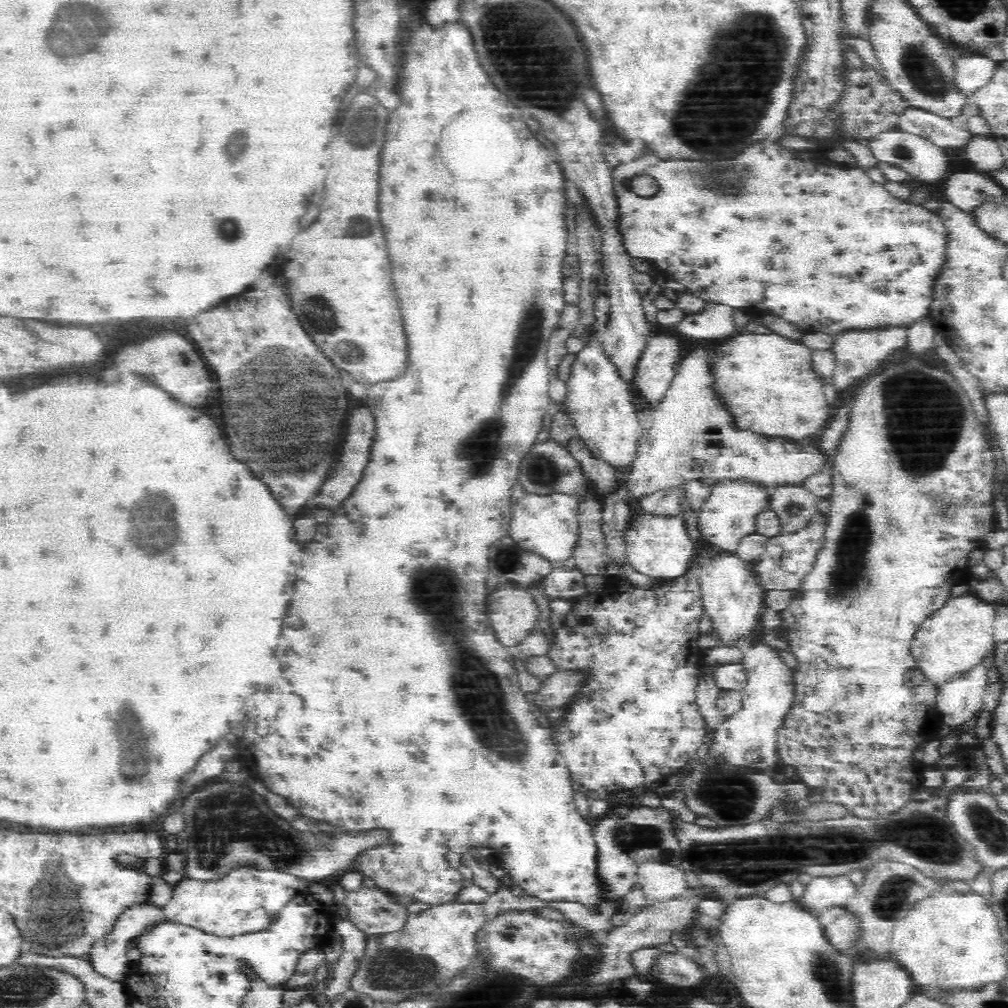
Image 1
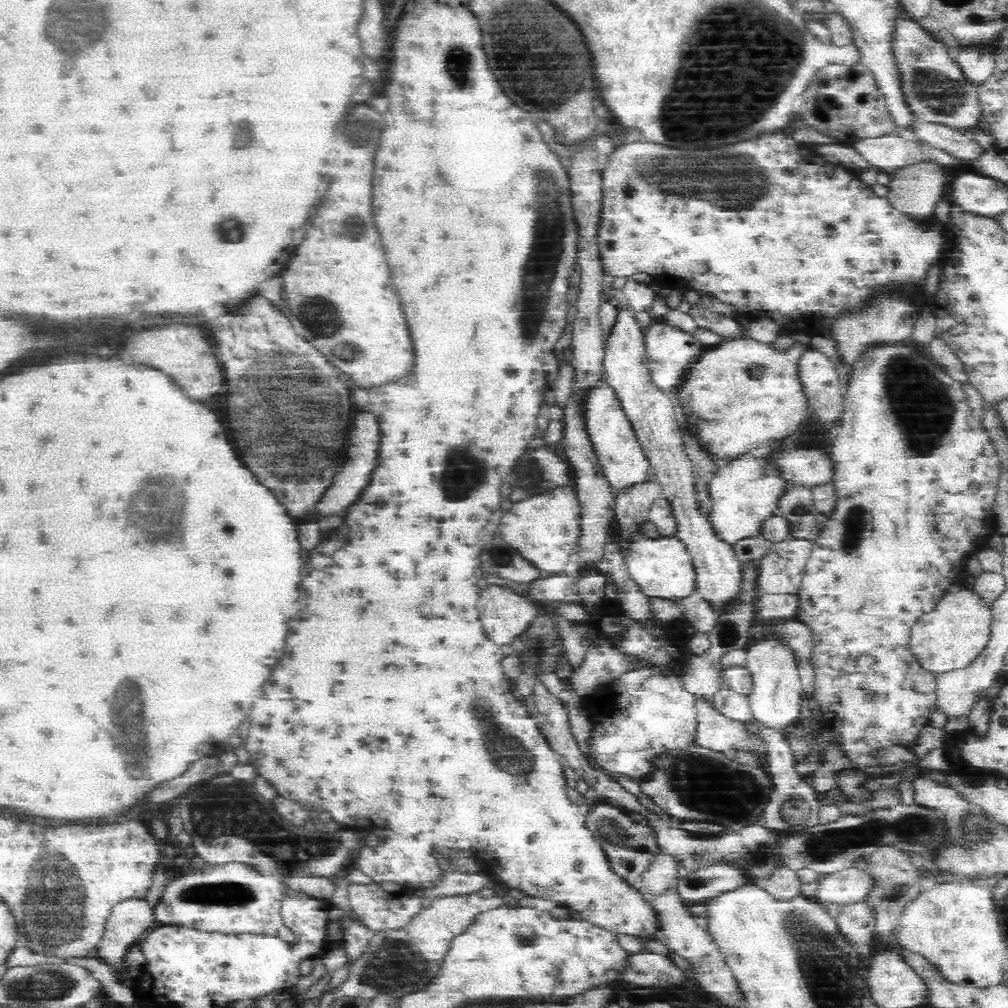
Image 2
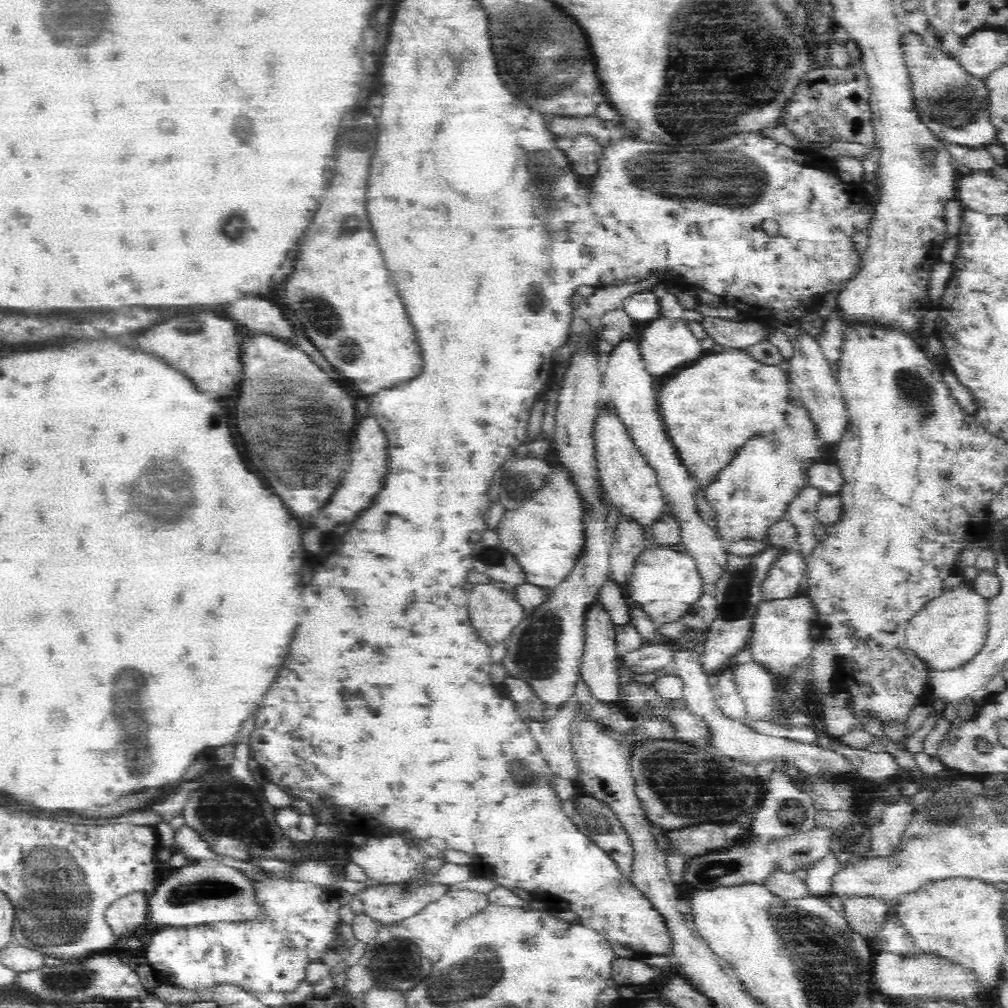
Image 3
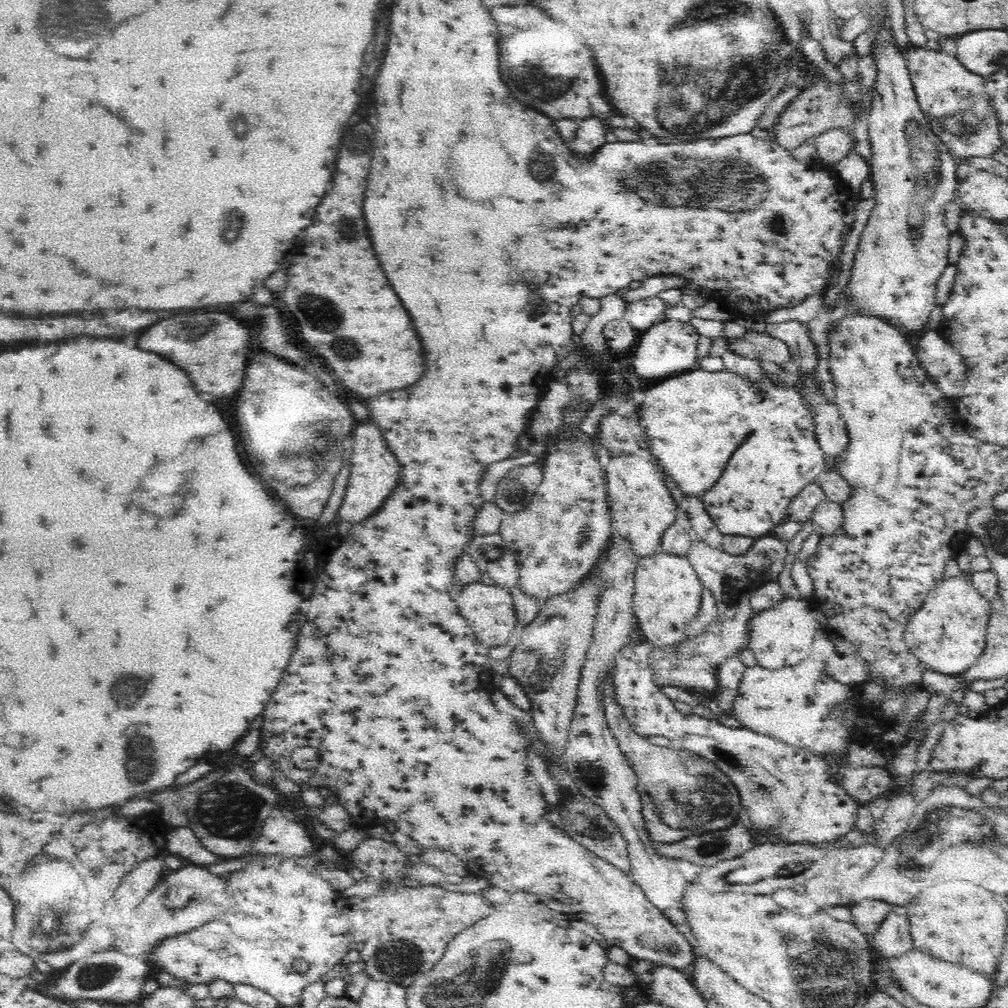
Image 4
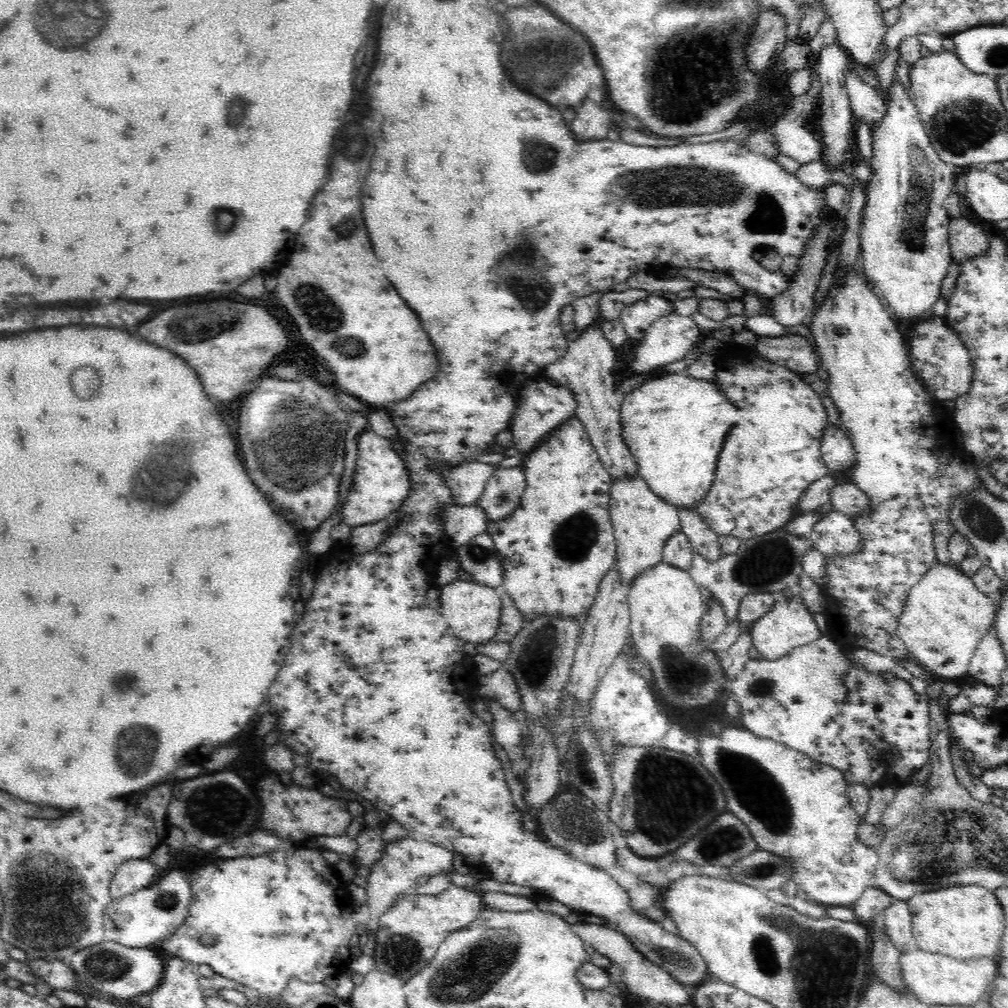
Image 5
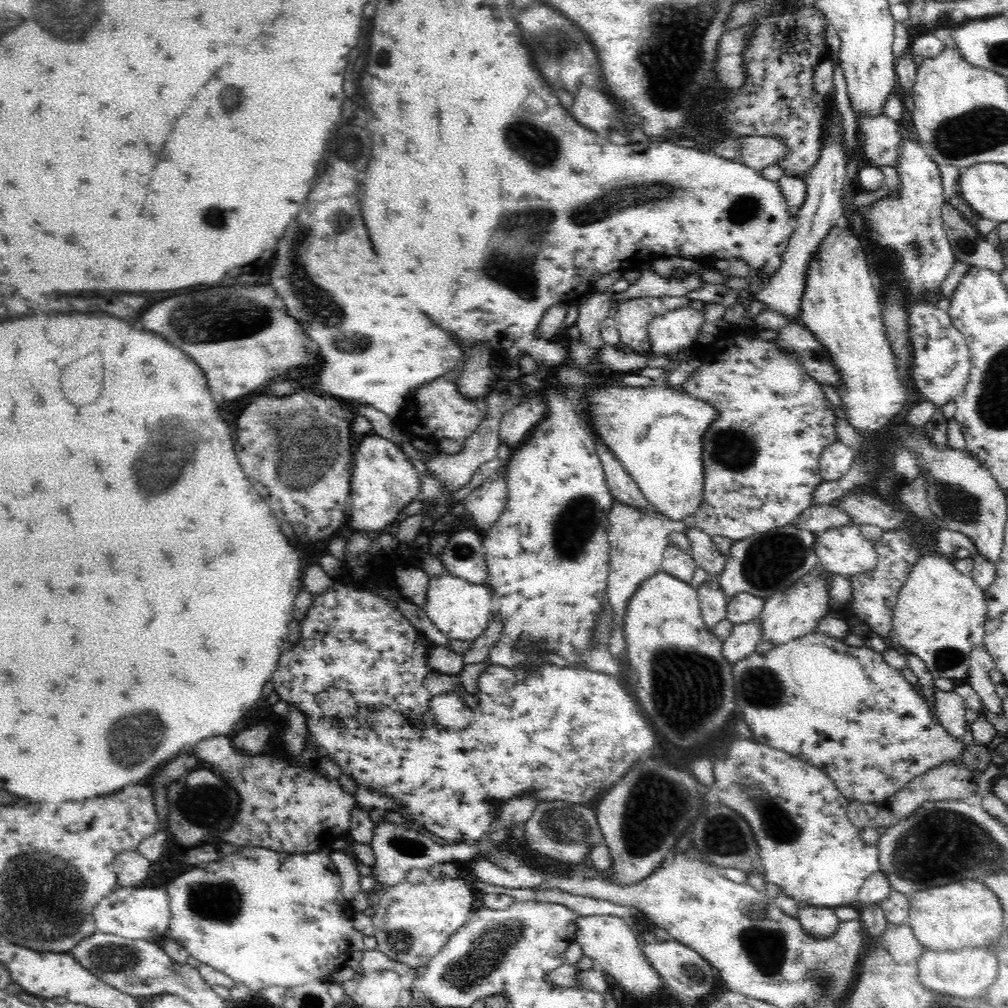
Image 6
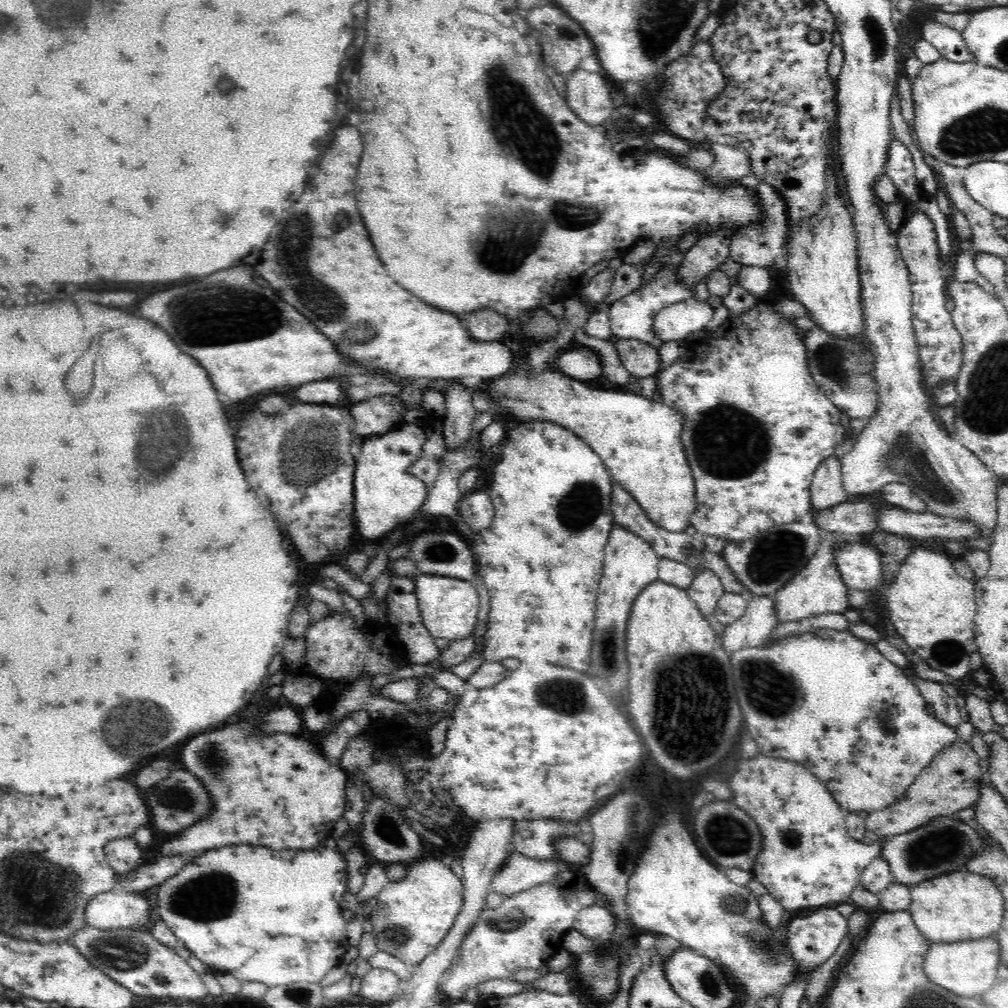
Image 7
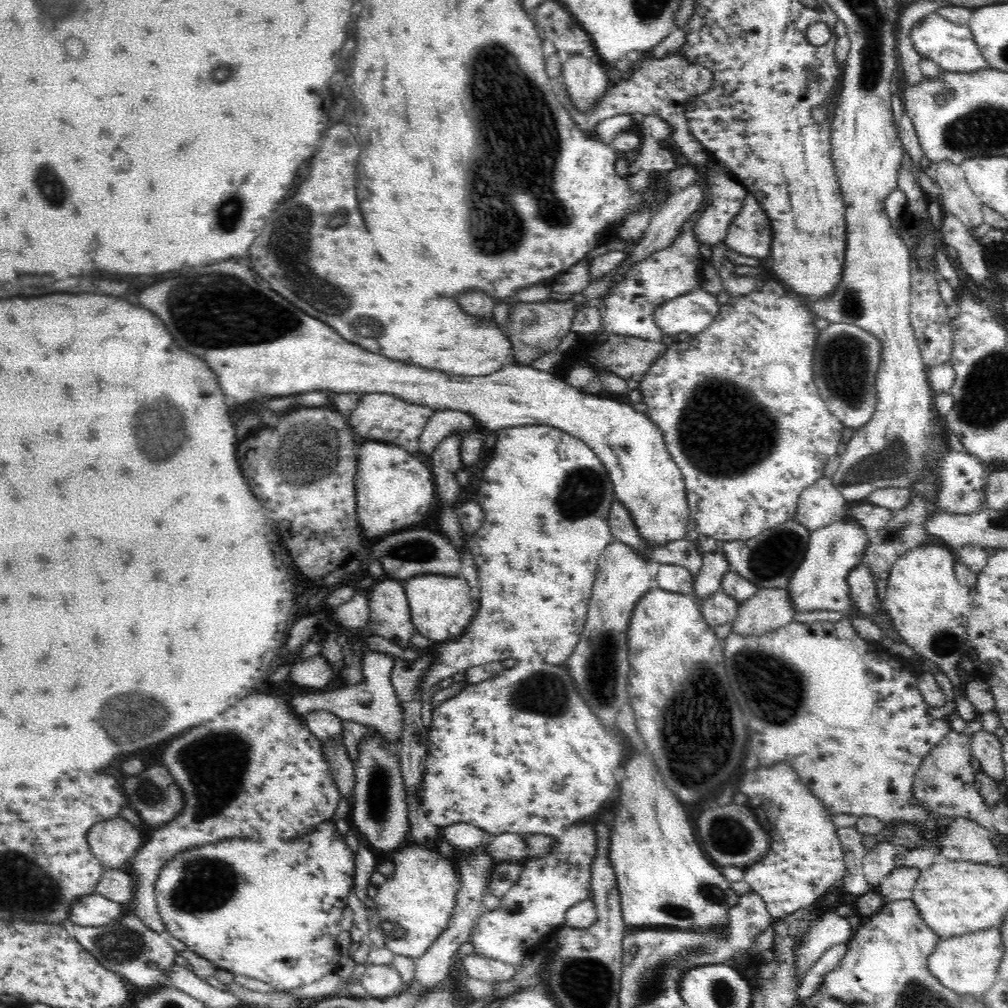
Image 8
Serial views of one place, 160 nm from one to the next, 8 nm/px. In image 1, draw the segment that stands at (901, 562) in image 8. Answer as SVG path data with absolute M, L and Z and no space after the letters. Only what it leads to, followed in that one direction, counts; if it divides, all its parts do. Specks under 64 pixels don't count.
M954 596L946 602L946 606L942 610L938 610L930 620L926 620L922 624L922 628L916 632L916 650L918 654L914 654L920 670L937 684L941 684L944 680L950 680L962 672L966 672L969 668L972 668L975 664L978 664L984 660L988 648L995 642L993 639L995 631L995 622L997 620L997 604L986 602L980 599L978 596Z

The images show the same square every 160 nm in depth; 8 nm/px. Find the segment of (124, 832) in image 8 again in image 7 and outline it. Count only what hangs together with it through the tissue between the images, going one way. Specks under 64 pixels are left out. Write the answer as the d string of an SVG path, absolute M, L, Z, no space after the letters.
M132 836L110 840L104 846L104 854L109 865L119 876L134 871L143 861L141 847Z

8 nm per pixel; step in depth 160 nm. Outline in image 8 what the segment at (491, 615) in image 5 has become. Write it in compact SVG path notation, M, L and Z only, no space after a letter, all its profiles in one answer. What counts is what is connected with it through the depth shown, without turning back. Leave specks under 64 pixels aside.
M420 574L406 579L403 585L410 605L412 623L422 636L435 643L442 643L452 641L466 632L478 606L472 604L471 588L467 580L459 576Z

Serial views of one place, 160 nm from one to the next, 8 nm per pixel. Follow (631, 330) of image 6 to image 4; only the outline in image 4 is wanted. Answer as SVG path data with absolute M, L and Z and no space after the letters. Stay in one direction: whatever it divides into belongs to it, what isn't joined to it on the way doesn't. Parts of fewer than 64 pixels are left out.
M667 296L626 301L624 317L639 333L665 318Z

